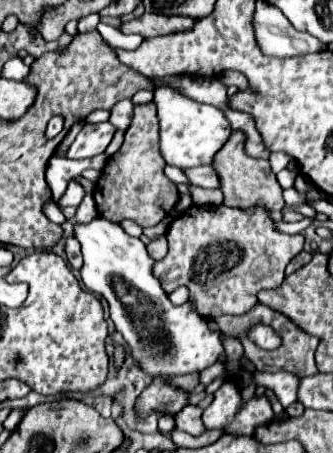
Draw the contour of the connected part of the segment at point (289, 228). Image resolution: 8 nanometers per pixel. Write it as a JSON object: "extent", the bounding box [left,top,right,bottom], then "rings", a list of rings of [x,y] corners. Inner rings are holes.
{"extent":[275,218,311,234],"rings":[[[303,218],[301,222],[275,222],[279,232],[289,232],[289,234],[297,234],[297,232],[305,230],[309,224],[311,224],[309,218]]]}

